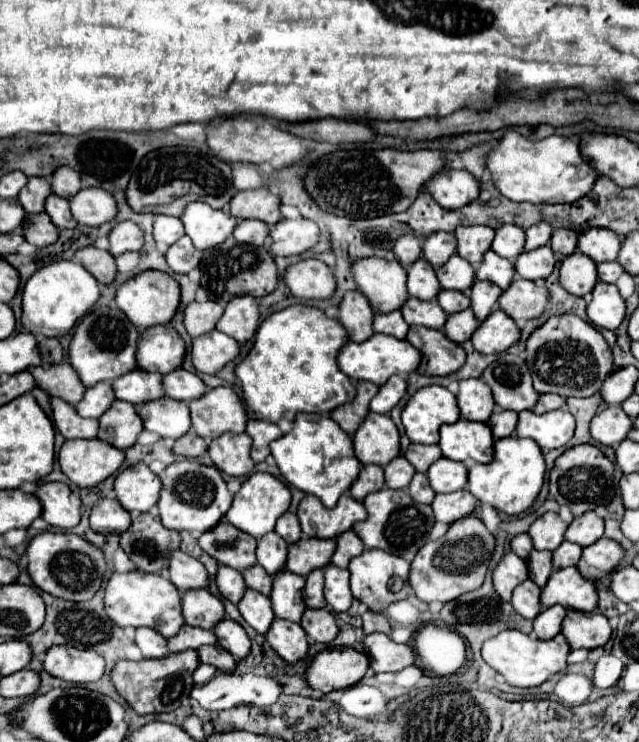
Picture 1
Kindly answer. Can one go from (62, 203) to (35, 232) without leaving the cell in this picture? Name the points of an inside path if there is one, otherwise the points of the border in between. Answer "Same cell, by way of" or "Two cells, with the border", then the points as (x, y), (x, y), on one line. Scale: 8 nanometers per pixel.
Two cells, with the border (45, 211), (50, 215), (51, 221), (59, 228), (60, 231)

